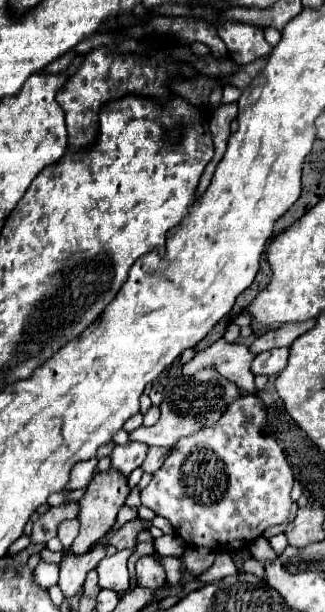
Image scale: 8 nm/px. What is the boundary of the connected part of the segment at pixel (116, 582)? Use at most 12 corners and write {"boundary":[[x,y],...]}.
{"boundary":[[121,550],[97,564],[99,588],[129,588],[127,560],[135,552]]}

